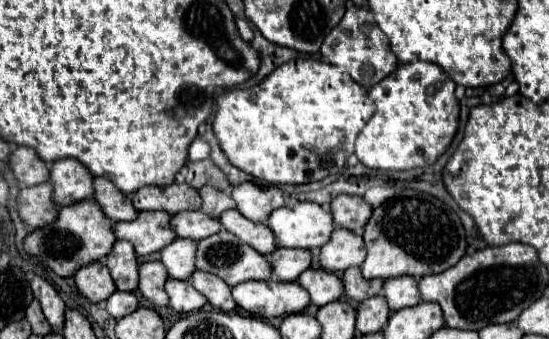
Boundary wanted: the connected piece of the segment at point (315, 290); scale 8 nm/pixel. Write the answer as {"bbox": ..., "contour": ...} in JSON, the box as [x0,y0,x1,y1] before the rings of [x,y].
{"bbox":[298,269,342,307],"contour":[[[306,269],[300,277],[298,283],[308,291],[310,303],[316,307],[324,307],[342,295],[342,283],[338,281],[338,275],[326,273],[322,269]]]}

